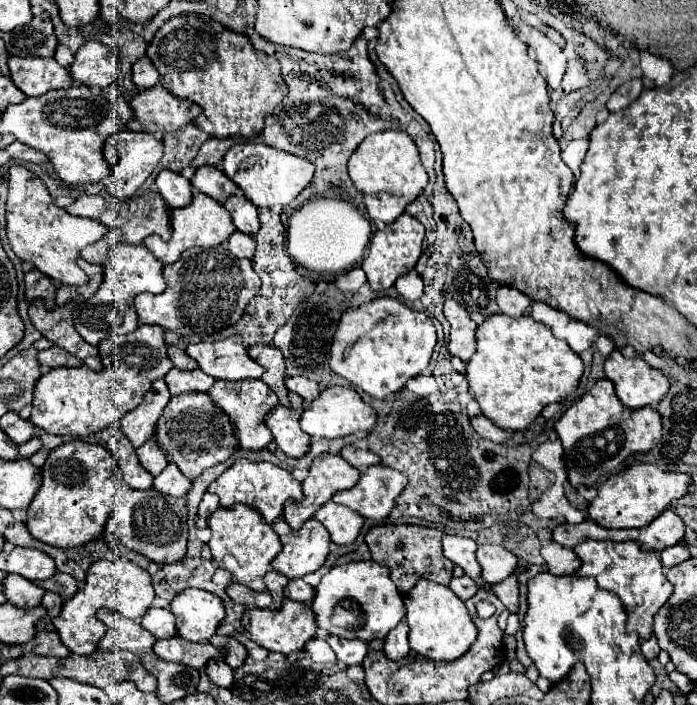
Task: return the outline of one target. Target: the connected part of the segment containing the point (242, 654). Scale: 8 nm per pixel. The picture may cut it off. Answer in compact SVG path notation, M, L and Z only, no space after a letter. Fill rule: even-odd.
M230 637L228 641L226 641L226 663L232 667L232 669L238 669L242 663L244 663L244 659L246 659L246 655L248 655L248 651L246 651L246 647L242 645L242 643L238 643L234 637Z

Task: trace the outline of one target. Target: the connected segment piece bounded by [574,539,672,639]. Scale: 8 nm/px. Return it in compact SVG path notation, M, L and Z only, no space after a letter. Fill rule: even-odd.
M586 539L584 543L574 547L574 553L582 561L576 575L580 577L594 577L600 589L612 591L622 599L622 605L628 613L628 631L636 631L642 639L652 637L652 617L664 605L664 601L672 593L672 585L662 573L660 557L654 551L642 551L640 543L636 541L592 541Z

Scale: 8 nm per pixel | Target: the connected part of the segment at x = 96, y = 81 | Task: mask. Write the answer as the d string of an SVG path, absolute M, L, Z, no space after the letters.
M88 41L76 51L70 67L72 79L86 87L108 87L120 73L118 55L104 43Z

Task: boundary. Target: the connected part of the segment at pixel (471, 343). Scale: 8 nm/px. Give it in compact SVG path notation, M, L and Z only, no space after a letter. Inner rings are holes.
M452 299L444 301L444 317L450 323L448 351L450 355L460 357L466 363L476 351L476 323L470 319L470 313Z

